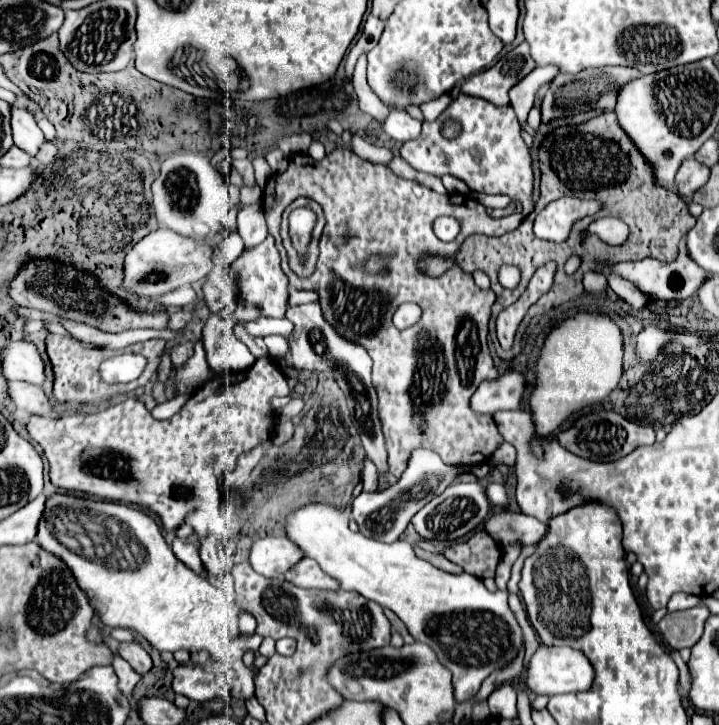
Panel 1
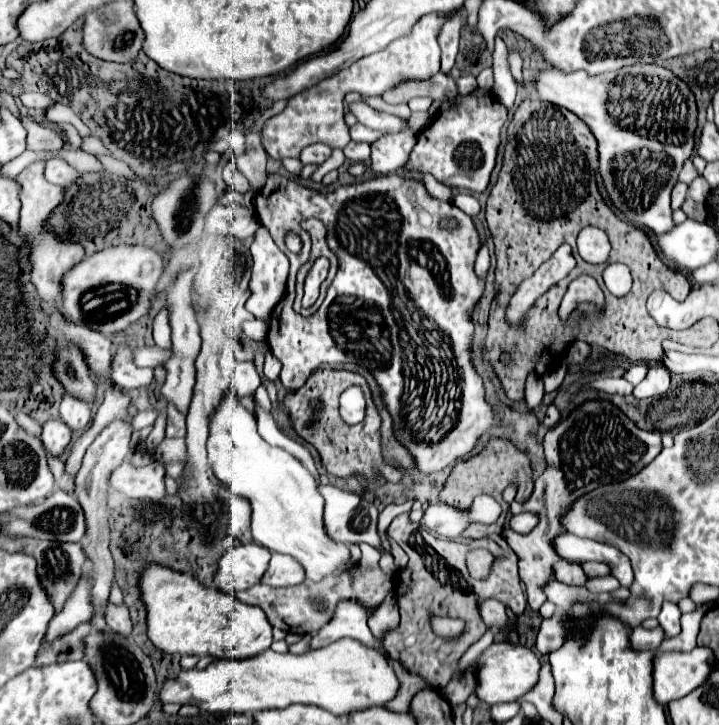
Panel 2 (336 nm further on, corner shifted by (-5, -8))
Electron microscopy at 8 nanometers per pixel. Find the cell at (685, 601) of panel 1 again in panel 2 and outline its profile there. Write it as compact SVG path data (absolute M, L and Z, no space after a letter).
M666 601L662 605L658 621L660 621L660 627L666 631L666 637L674 637L680 633L680 615L682 615L682 611L676 603Z

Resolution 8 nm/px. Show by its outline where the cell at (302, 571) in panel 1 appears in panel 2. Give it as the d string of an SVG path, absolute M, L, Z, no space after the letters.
M274 553L270 559L268 573L264 575L262 583L272 585L272 587L290 587L290 585L302 583L304 579L306 579L304 567L298 561L294 561L290 555Z

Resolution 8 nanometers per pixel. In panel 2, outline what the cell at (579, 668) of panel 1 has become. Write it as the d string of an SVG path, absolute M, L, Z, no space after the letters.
M494 643L478 657L476 695L480 701L484 701L488 705L516 701L524 693L528 693L536 687L540 667L542 667L542 663L530 647L520 645L520 643L498 643L498 645Z

